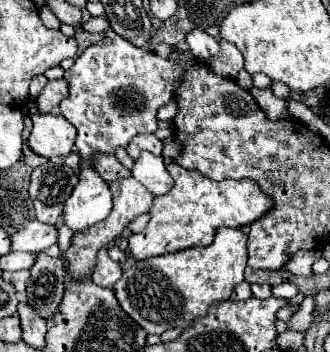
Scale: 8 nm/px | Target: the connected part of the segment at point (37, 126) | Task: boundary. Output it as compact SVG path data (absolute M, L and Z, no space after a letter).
M33 115L29 147L41 157L65 157L73 151L75 127L63 115Z

